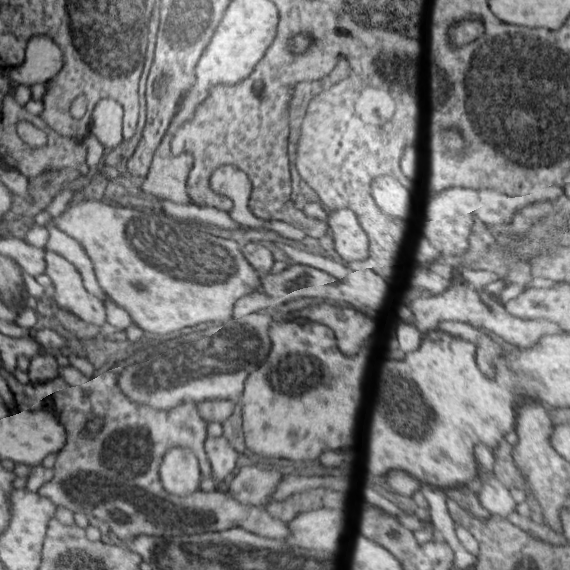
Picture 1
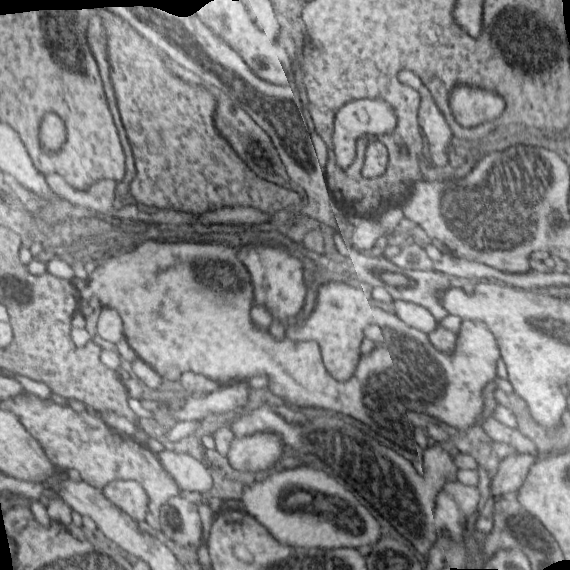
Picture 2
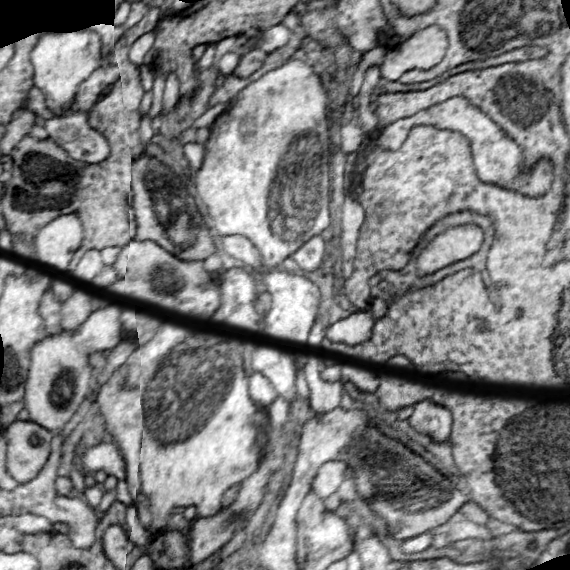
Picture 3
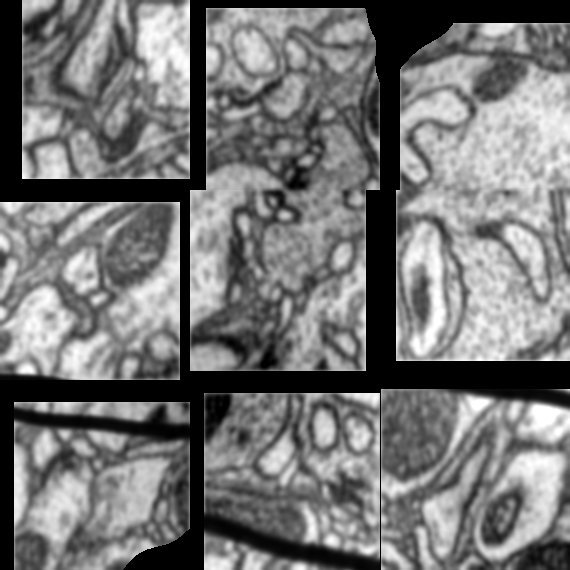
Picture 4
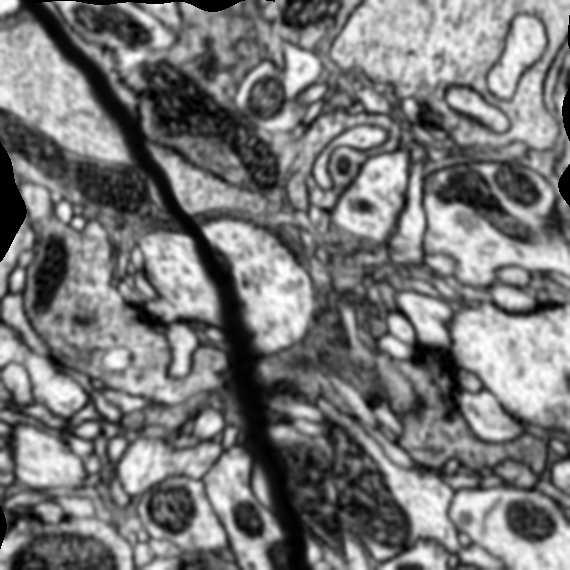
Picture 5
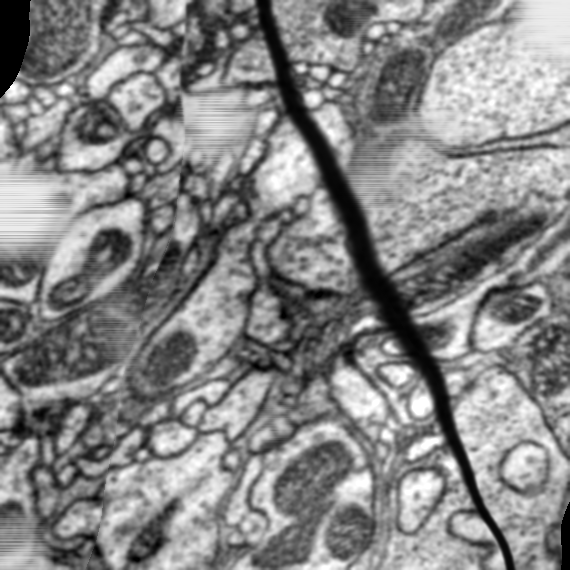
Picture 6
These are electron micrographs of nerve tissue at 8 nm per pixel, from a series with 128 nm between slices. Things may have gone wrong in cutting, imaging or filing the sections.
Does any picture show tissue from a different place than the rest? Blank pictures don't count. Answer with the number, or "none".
none

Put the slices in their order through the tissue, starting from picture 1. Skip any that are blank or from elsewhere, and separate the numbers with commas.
1, 3, 4, 2, 6, 5

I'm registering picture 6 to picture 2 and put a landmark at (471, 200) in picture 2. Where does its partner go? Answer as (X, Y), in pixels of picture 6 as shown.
(330, 473)

